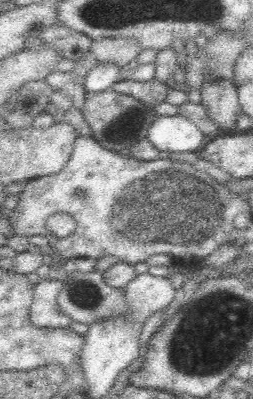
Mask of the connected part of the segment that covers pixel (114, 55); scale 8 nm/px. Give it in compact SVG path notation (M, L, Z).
M102 37L92 40L91 54L97 63L113 63L126 66L142 52L139 42L133 38Z

